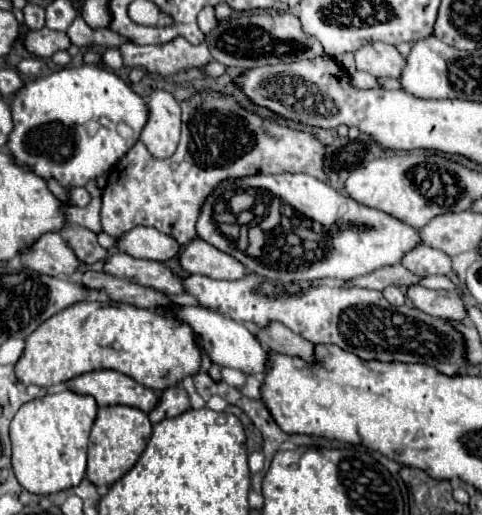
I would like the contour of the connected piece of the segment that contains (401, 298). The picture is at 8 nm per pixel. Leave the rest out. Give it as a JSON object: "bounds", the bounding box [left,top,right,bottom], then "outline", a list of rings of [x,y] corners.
{"bounds":[383,286,405,306],"outline":[[[389,286],[389,288],[385,288],[385,290],[383,290],[383,296],[385,296],[385,300],[389,300],[393,306],[401,306],[401,304],[405,304],[405,294],[403,294],[397,286]]]}

